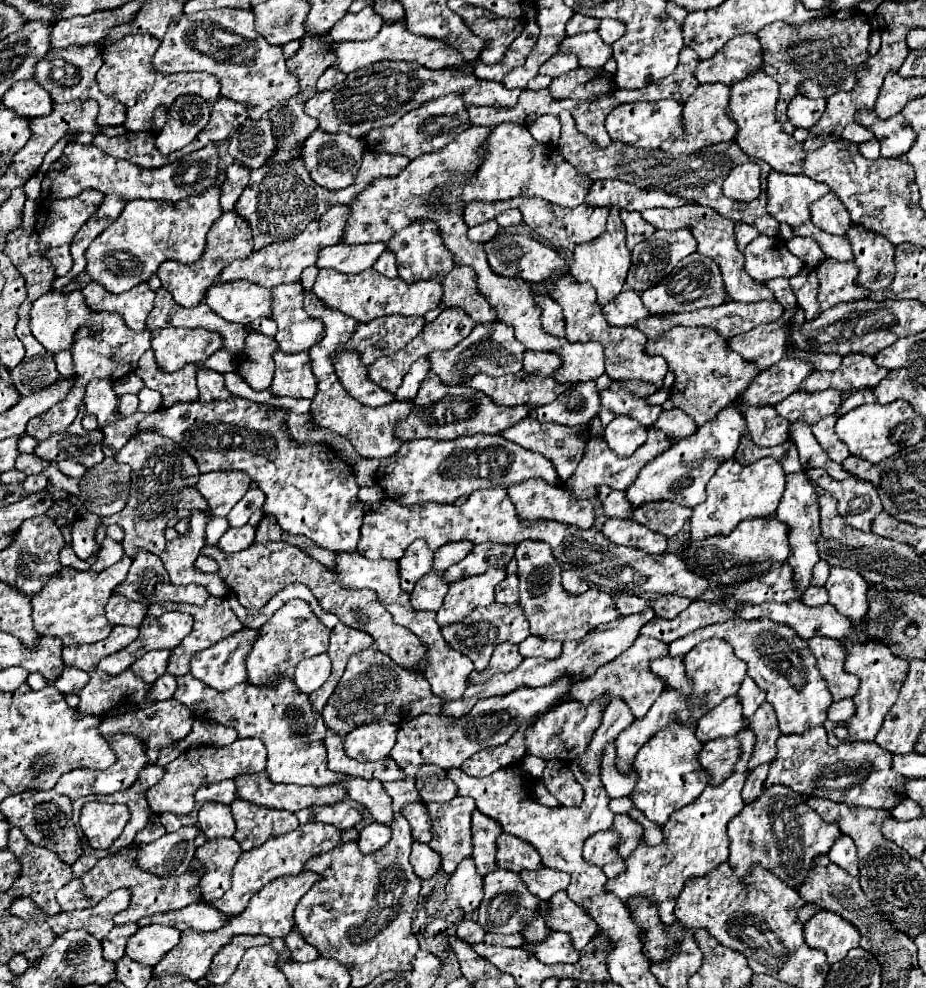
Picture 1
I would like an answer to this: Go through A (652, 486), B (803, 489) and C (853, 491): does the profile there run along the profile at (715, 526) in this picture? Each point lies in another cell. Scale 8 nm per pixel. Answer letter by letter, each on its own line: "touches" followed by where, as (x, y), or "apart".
A: touches (708, 481)
B: touches (782, 494)
C: apart

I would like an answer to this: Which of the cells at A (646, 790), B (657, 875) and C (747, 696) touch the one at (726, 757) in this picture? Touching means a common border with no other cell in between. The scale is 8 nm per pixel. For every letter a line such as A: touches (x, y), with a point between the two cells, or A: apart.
A: touches (701, 766)
B: touches (735, 765)
C: apart

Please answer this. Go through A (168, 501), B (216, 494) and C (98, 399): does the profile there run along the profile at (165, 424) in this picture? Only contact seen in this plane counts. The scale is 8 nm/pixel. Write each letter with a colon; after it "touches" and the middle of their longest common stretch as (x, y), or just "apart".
A: touches (165, 437)
B: touches (230, 470)
C: touches (111, 421)

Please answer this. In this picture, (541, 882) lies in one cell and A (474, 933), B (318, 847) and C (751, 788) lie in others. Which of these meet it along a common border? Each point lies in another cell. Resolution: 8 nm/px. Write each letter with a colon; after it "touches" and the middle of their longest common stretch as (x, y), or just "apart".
A: apart
B: apart
C: apart

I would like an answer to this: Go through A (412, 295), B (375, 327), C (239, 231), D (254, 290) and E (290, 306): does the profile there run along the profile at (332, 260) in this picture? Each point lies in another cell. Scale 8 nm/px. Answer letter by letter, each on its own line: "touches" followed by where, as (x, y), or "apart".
A: touches (345, 273)
B: apart
C: apart
D: apart
E: apart

